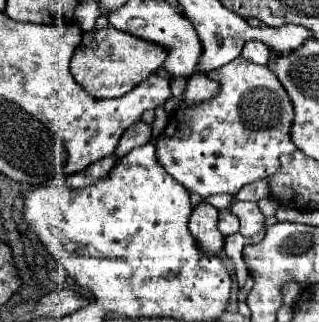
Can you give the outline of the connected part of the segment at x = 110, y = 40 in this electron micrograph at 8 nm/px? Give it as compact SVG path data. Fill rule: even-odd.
M114 27L94 29L82 35L82 45L72 55L72 75L74 79L96 99L116 99L130 93L140 81L148 79L156 69L162 67L166 59L166 49L158 43L136 39L130 33L118 31Z

